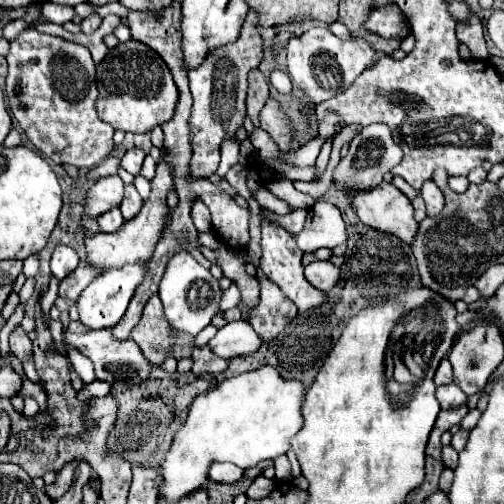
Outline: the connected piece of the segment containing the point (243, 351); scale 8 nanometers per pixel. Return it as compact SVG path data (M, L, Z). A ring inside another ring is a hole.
M238 320L228 322L224 328L220 328L208 344L222 358L236 358L254 354L264 344L264 340L254 332L248 322Z

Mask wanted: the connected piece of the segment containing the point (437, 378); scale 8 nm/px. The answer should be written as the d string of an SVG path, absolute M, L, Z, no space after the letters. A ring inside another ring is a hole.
M442 358L436 374L434 374L434 384L442 386L442 384L450 384L452 382L452 366L448 362L448 358Z

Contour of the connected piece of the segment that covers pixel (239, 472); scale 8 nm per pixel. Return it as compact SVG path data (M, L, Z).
M212 464L208 474L210 474L210 480L214 480L214 482L234 484L244 476L244 470L234 464Z

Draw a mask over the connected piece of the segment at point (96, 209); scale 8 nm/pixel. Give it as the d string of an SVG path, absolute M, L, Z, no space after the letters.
M118 174L104 176L94 186L88 188L88 192L82 200L84 214L90 218L96 218L96 216L116 208L122 202L122 196L124 196L124 182L120 180L120 176Z

